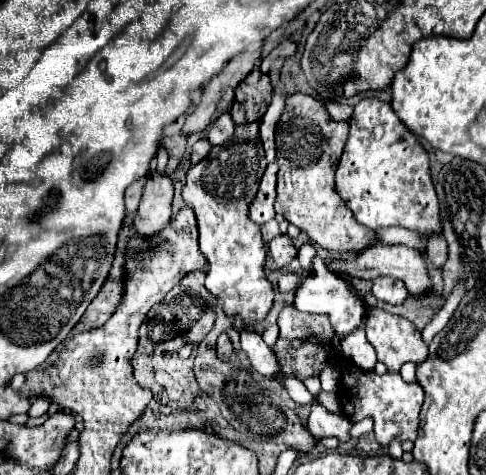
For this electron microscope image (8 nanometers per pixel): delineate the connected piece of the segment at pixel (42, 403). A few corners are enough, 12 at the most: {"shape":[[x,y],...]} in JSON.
{"shape":[[35,398],[27,414],[39,418],[49,410],[47,398]]}

